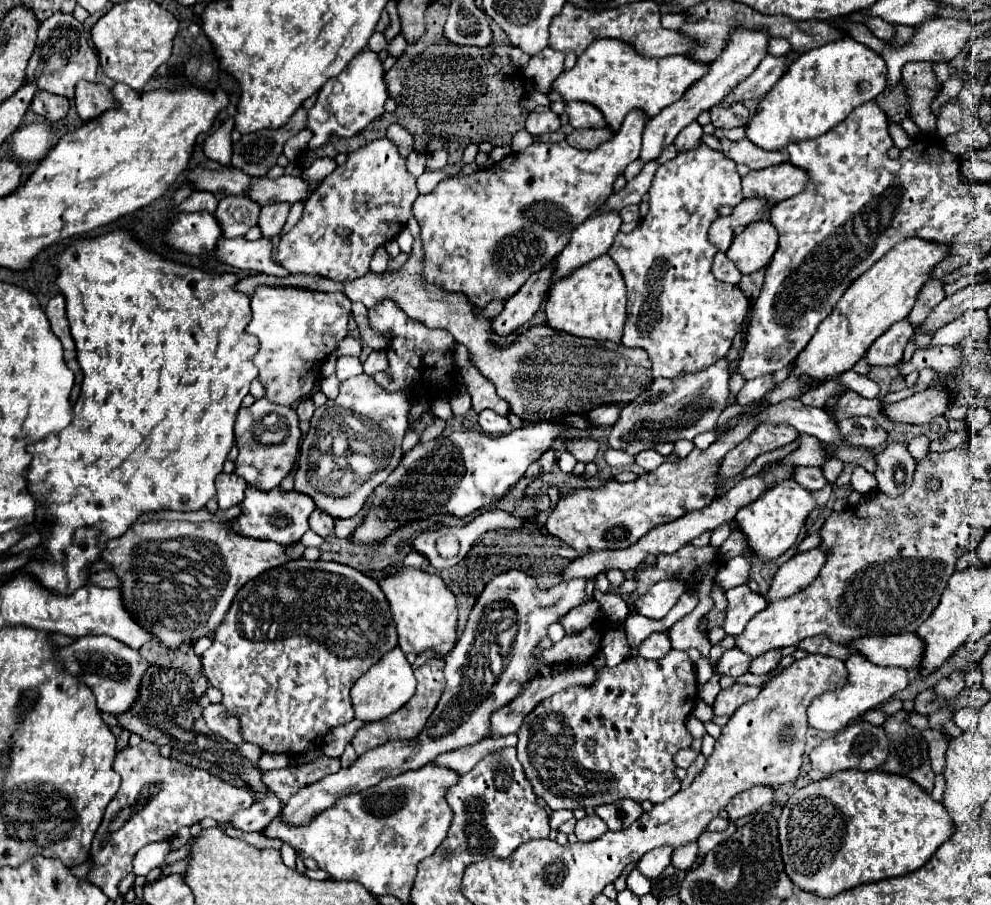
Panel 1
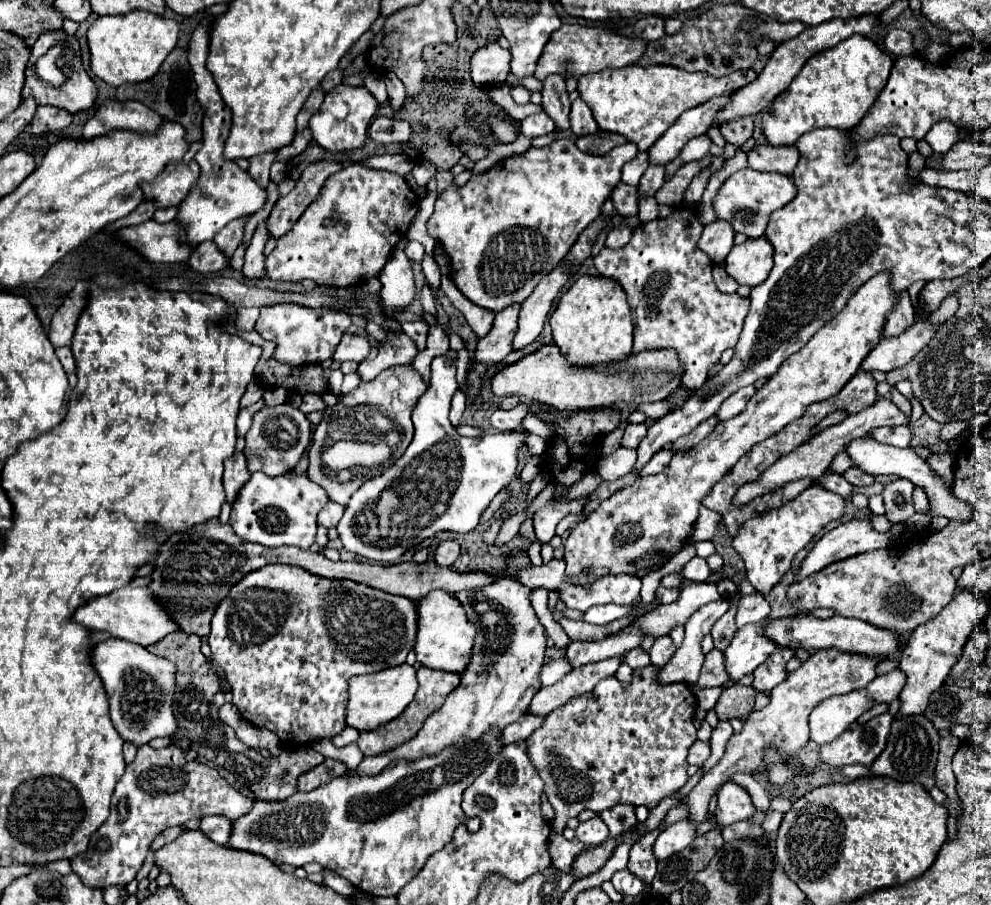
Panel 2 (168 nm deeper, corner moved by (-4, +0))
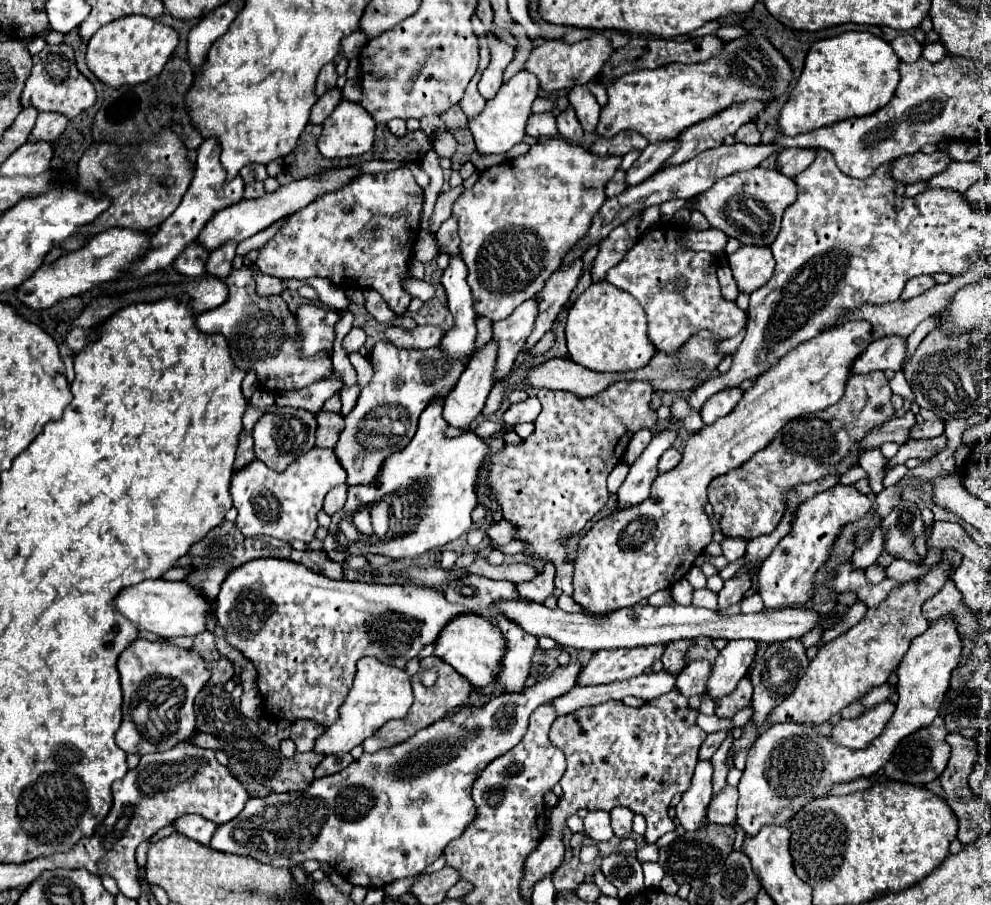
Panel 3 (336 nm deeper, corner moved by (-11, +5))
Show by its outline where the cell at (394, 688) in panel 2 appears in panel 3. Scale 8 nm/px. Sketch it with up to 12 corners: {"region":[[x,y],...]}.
{"region":[[358,662],[336,724],[312,750],[350,752],[412,706],[406,670]]}

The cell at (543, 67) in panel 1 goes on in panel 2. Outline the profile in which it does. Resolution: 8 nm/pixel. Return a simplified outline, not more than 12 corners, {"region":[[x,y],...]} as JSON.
{"region":[[547,77],[541,89],[543,109],[555,125],[569,129],[565,79]]}

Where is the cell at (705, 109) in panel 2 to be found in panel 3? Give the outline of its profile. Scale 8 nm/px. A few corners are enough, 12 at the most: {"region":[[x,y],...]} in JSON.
{"region":[[676,140],[648,144],[626,170],[628,186],[650,178],[670,158]]}

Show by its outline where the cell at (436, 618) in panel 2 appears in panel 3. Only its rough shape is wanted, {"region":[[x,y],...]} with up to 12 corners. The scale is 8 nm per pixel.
{"region":[[458,616],[434,654],[472,686],[500,672],[504,634],[482,616]]}

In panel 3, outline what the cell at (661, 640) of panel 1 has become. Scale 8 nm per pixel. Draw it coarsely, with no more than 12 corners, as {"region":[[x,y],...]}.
{"region":[[690,640],[670,642],[662,664],[666,672],[678,674],[684,668]]}

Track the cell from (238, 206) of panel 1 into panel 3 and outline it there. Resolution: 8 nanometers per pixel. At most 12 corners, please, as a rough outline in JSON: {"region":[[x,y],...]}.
{"region":[[236,242],[210,252],[206,272],[224,280],[232,270]]}

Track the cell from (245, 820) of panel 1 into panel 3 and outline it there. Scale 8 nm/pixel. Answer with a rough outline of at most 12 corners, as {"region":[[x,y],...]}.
{"region":[[194,814],[176,818],[174,832],[204,844],[216,826]]}

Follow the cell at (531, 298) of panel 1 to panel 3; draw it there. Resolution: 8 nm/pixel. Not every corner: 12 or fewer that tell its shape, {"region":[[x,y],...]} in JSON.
{"region":[[488,342],[444,400],[444,420],[462,432],[494,386],[496,344]]}

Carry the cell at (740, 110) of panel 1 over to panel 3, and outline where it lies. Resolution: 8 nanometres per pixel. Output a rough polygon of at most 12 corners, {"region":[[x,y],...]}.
{"region":[[754,122],[744,124],[736,134],[736,142],[760,144],[760,132]]}

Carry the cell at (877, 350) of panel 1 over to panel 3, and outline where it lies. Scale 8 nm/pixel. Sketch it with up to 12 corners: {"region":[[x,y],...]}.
{"region":[[932,276],[908,280],[900,298],[910,300],[930,290],[936,282]]}

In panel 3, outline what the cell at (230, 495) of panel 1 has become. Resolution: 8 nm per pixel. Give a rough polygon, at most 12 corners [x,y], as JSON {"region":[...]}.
{"region":[[250,432],[238,438],[234,470],[254,460],[254,440]]}

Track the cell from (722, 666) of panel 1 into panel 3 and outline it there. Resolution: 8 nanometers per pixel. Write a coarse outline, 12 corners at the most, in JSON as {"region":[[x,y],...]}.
{"region":[[690,662],[676,678],[686,698],[704,694],[712,664]]}

